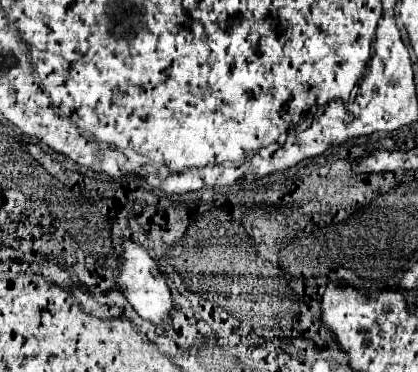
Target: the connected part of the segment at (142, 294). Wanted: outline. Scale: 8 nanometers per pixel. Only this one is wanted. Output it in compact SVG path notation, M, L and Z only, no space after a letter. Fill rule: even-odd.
M125 242L123 258L119 260L119 280L117 286L125 292L129 302L133 304L135 312L157 326L169 326L171 324L171 312L173 312L173 296L167 286L167 276L159 270L159 266L153 262L153 258L133 242Z

